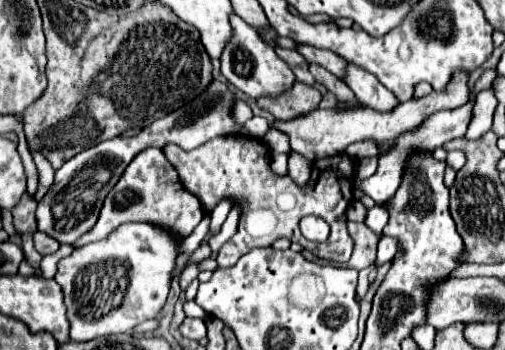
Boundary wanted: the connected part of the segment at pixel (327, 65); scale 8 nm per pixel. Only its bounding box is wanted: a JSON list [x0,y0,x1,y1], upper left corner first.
[298,45,346,79]

